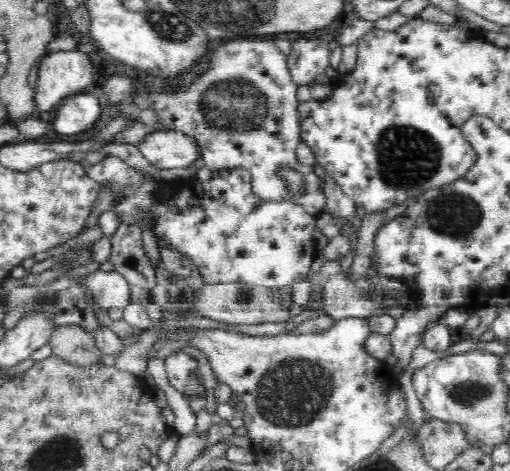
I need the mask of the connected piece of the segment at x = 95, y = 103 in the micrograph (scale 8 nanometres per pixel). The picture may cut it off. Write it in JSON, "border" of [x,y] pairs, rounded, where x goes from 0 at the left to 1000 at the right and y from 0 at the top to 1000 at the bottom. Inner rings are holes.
{"border":[[[188,195],[131,210],[104,257],[104,274],[120,287],[151,287],[178,274],[202,240],[204,214]]]}

